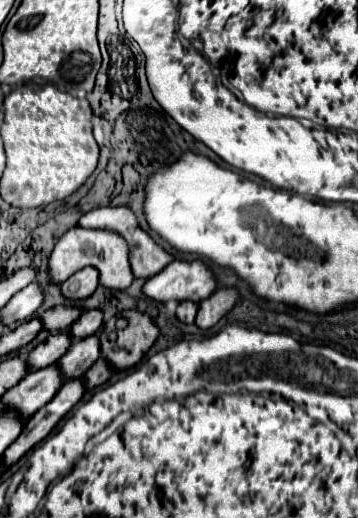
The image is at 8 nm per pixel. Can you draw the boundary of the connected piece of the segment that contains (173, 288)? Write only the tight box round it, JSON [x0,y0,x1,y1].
[145,260,217,302]

